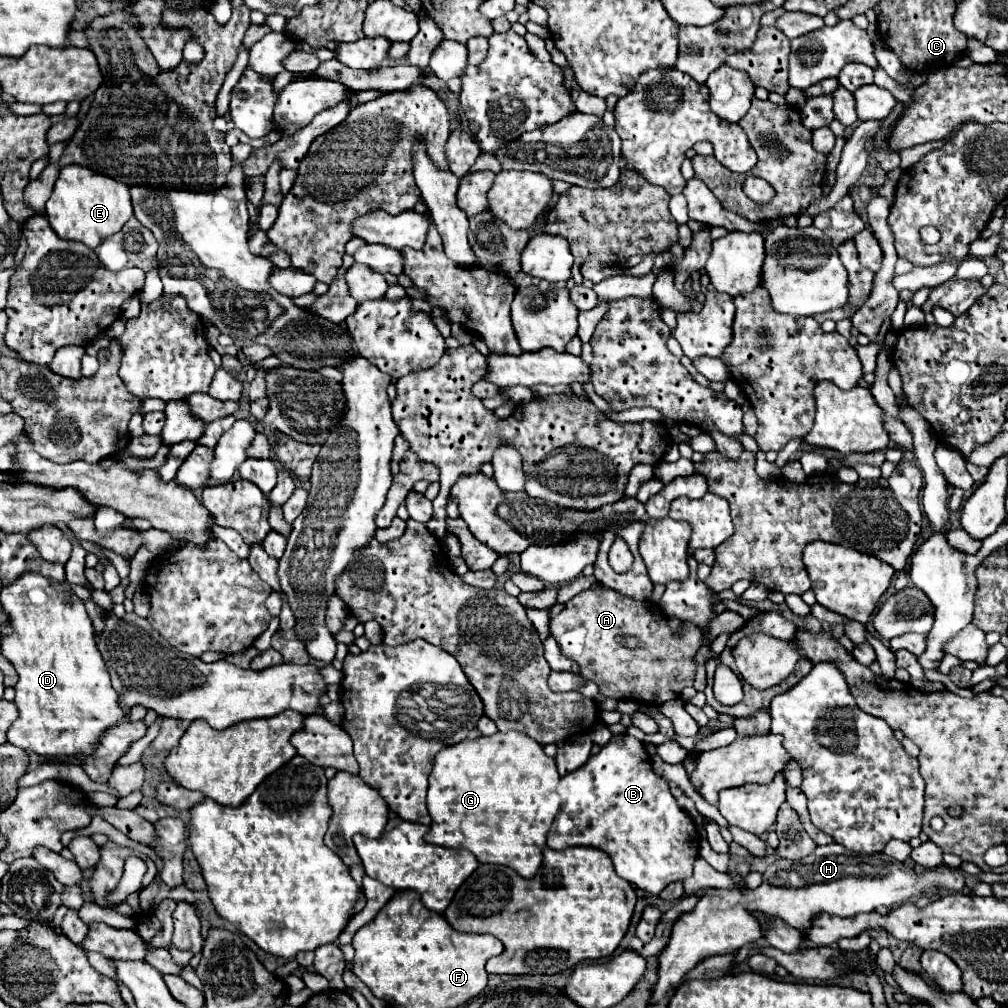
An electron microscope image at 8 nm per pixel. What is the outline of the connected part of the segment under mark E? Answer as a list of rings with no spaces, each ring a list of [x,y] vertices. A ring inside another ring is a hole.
[[[76,163],[60,167],[60,177],[56,179],[54,191],[46,203],[46,217],[56,235],[60,239],[80,241],[92,249],[106,237],[120,231],[120,227],[124,227],[132,215],[134,211],[128,185]]]

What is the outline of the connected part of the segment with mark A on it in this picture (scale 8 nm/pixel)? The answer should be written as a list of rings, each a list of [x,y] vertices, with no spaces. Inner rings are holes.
[[[600,583],[572,597],[564,605],[564,609],[554,619],[550,619],[550,635],[560,645],[562,655],[574,659],[580,665],[580,675],[594,681],[600,687],[602,695],[654,705],[676,699],[684,687],[694,685],[696,665],[692,663],[692,651],[700,647],[700,631],[696,631],[696,627],[692,627],[690,623],[682,623],[682,627],[684,633],[680,639],[676,639],[668,627],[668,619],[664,619],[664,613],[656,603],[630,599]]]

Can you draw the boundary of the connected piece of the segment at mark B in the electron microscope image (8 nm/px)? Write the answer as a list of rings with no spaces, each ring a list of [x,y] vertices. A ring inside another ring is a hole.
[[[622,733],[614,735],[608,745],[600,749],[598,755],[592,755],[584,767],[560,777],[558,795],[562,799],[560,813],[554,819],[554,827],[548,833],[550,849],[566,847],[596,847],[610,855],[616,873],[626,879],[632,887],[640,887],[652,895],[658,895],[666,885],[674,881],[684,881],[692,875],[692,865],[698,859],[698,831],[694,819],[678,807],[670,785],[652,771],[650,755],[644,749],[644,743]]]

